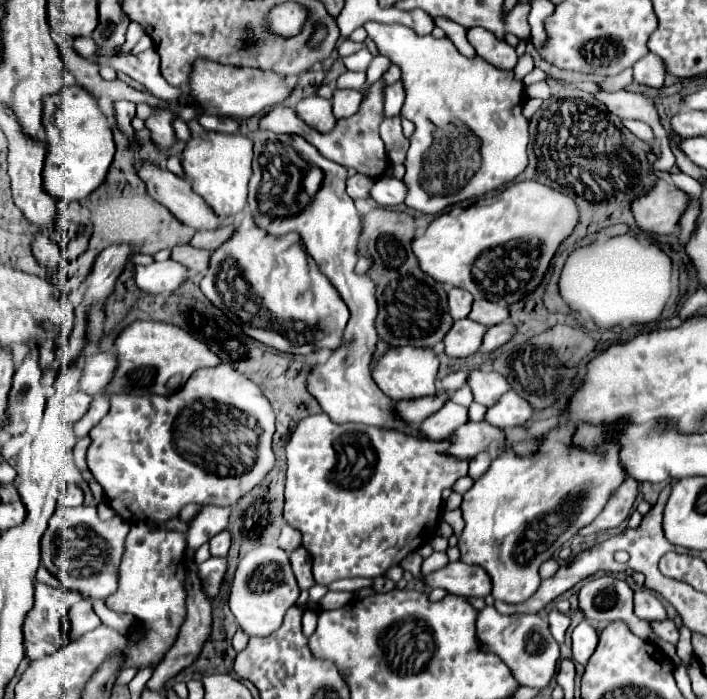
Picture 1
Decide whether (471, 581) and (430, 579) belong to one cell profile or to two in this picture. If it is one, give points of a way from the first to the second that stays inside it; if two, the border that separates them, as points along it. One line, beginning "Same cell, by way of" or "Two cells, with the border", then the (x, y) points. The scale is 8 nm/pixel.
Same cell, by way of (450, 582)

